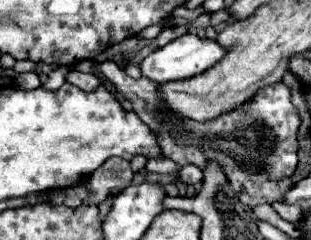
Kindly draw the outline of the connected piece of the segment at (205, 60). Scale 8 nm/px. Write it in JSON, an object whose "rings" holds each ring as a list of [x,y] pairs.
{"rings":[[[185,34],[185,36],[169,42],[167,46],[151,52],[143,60],[141,72],[149,80],[155,80],[159,84],[165,84],[165,82],[171,82],[171,80],[183,80],[183,78],[193,78],[197,74],[203,74],[213,64],[217,64],[223,56],[225,56],[225,48],[219,42],[209,40],[209,38],[199,38],[197,34]]]}

